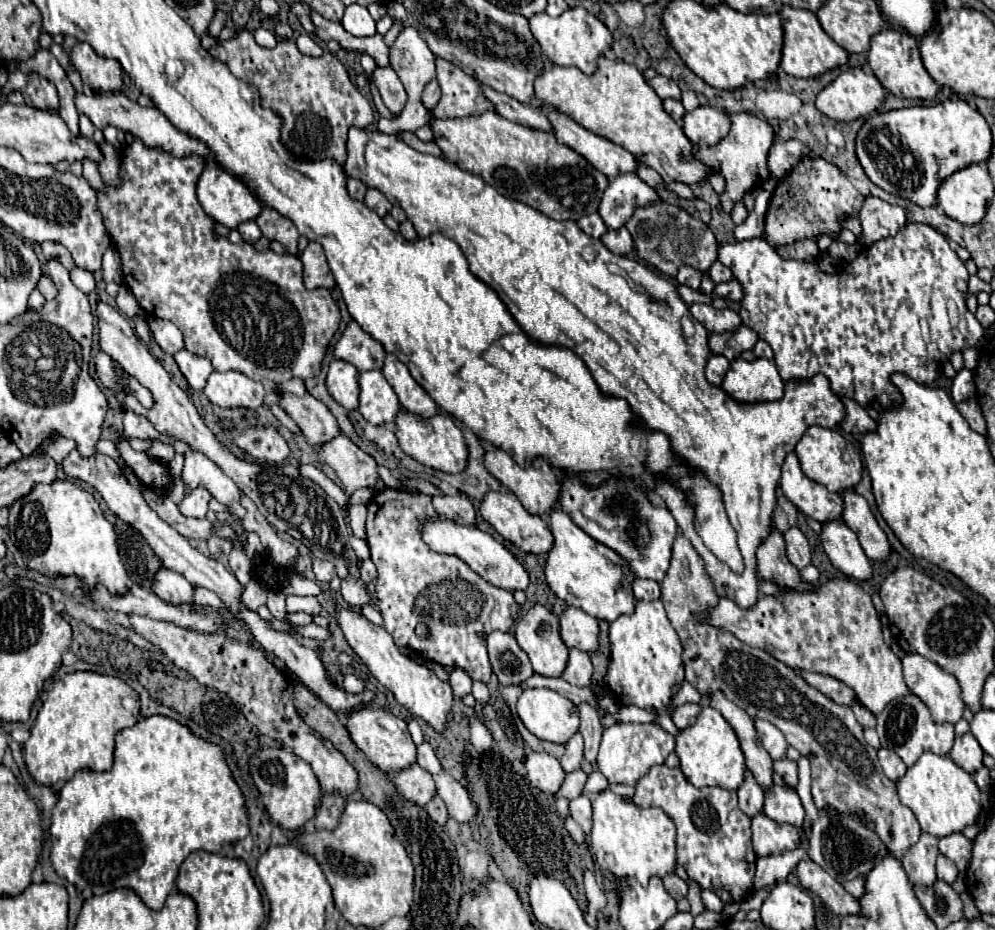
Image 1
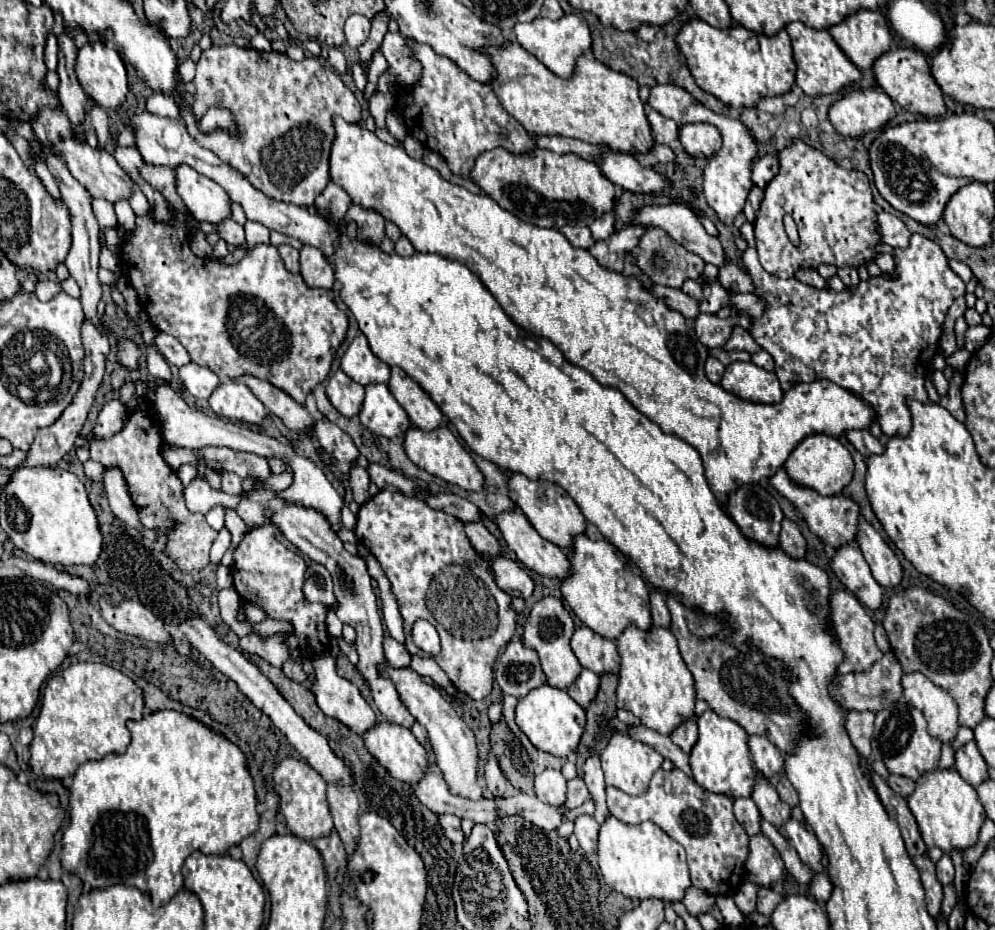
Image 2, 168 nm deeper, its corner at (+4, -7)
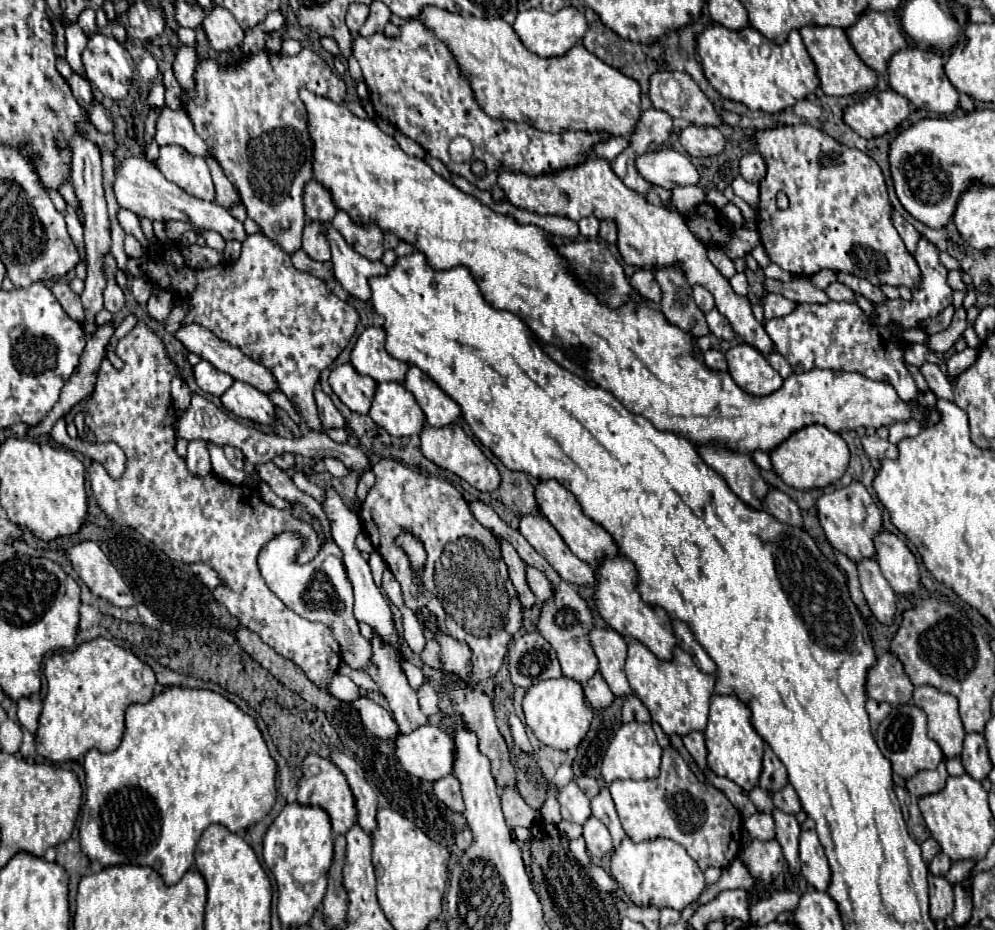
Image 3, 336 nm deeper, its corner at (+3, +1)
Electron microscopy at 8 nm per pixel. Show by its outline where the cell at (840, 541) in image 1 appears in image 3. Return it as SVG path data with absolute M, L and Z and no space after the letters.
M864 559L864 563L858 563L858 573L860 573L862 593L874 617L882 625L892 625L896 613L896 595L890 583L884 579L878 563L872 559Z

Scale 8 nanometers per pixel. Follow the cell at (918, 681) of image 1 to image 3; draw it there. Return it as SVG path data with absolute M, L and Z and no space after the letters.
M922 685L914 689L914 705L928 715L928 737L940 745L944 757L958 757L966 731L958 715L956 697L936 691L932 685Z

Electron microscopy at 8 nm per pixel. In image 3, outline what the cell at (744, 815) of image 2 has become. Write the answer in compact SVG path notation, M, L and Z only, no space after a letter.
M754 813L754 815L746 817L744 827L750 833L750 837L758 839L758 841L770 841L776 837L774 821L770 815L764 815L764 813Z

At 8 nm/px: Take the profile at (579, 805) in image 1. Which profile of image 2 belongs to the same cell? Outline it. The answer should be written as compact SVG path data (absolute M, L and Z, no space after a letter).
M579 815L575 819L575 835L577 835L579 845L581 845L581 849L585 853L593 853L595 851L597 831L599 831L599 823L591 815Z

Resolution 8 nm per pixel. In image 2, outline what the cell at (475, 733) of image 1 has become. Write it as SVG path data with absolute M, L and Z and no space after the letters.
M489 757L489 759L485 761L485 767L483 767L483 769L485 769L487 789L489 789L493 795L503 797L503 793L505 793L505 777L503 777L497 761L495 761L493 757Z

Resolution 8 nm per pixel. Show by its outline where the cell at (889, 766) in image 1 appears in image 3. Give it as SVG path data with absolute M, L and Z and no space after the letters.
M942 761L934 771L920 771L912 779L908 779L906 789L914 797L924 797L924 795L932 795L932 793L940 791L944 787L946 779L948 779L948 771L946 771L946 763Z

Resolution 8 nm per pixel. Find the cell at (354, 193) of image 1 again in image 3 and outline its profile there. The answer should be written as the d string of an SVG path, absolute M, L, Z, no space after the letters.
M308 181L304 187L304 211L308 219L316 219L322 223L330 223L336 215L336 205L328 193L318 181Z

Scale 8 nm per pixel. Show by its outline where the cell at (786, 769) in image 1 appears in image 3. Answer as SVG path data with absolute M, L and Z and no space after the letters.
M790 783L782 791L774 793L772 801L774 801L774 809L780 809L780 811L790 813L790 815L796 815L802 809L800 799L798 799L798 795L796 795L796 791L794 791L794 787Z

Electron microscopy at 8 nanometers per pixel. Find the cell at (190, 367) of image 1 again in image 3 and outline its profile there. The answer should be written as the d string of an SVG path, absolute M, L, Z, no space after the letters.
M200 361L198 365L194 365L194 375L196 375L196 383L202 391L206 391L210 395L218 395L218 397L234 383L234 379L228 373L218 371L208 361Z

